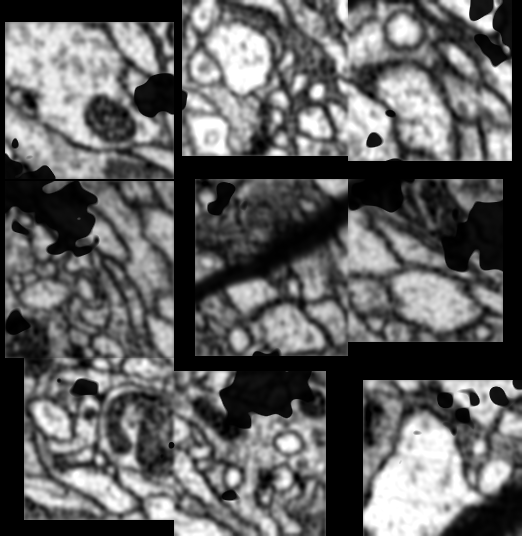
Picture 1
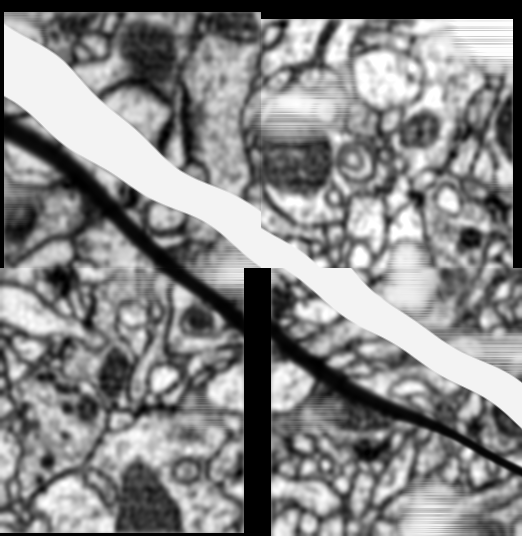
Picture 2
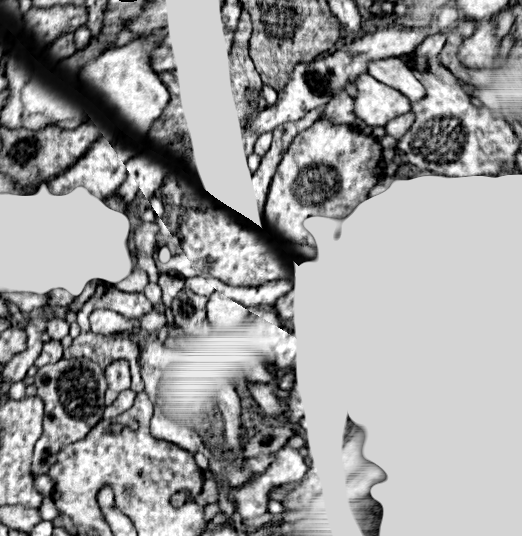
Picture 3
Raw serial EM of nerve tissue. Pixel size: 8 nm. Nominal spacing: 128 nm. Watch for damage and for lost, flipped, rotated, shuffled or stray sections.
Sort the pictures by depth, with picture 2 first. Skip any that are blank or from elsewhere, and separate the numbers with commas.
2, 3, 1

